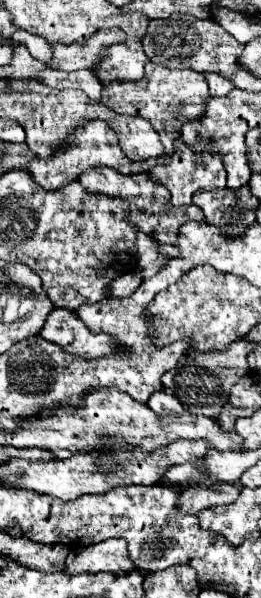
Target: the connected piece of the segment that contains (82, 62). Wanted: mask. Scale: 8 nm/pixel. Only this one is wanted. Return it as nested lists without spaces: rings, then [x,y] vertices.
[[[110,28],[104,32],[96,32],[88,44],[50,44],[52,60],[48,60],[48,68],[72,72],[72,70],[92,70],[102,58],[102,50],[108,44],[124,42],[124,32],[120,28]]]

